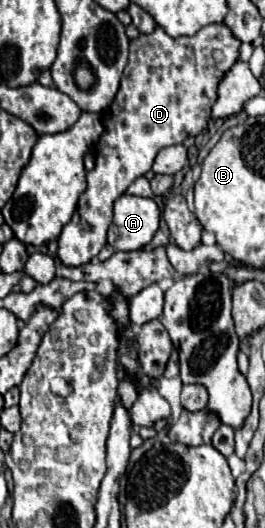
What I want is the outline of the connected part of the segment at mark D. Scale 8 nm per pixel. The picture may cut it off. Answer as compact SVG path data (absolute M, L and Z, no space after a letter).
M211 24L201 28L195 36L187 38L171 38L161 28L153 34L141 34L139 38L131 40L129 46L129 62L121 76L119 92L107 110L103 122L105 132L97 142L95 148L95 168L87 172L87 190L79 196L77 210L71 222L63 228L59 236L59 250L57 256L65 266L81 266L93 258L93 242L95 242L95 256L107 244L107 228L113 216L113 202L123 196L129 184L151 170L157 152L165 146L181 144L189 134L197 136L211 118L211 106L217 100L217 84L229 72L229 68L237 62L239 56L239 40L233 38L231 30L225 24Z

